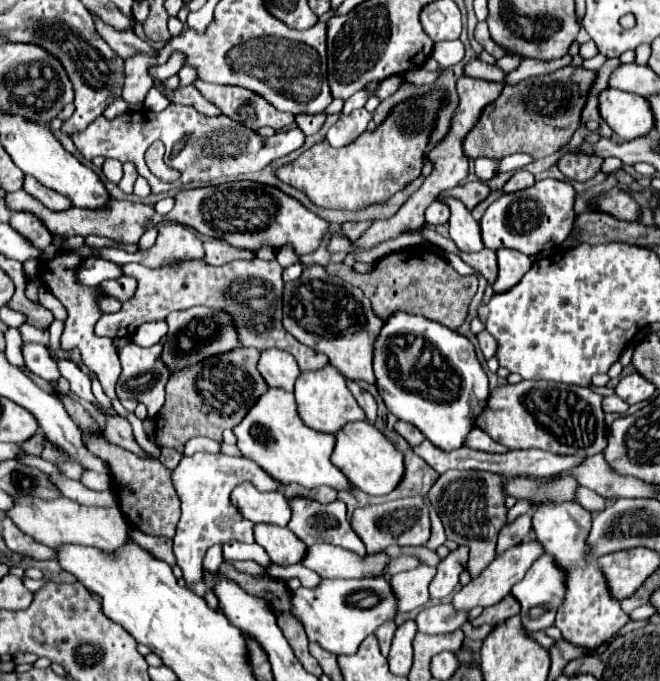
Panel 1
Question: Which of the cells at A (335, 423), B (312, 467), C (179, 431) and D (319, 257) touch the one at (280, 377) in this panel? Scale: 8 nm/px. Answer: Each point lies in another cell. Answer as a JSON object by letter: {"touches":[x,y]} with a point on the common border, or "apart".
{"A":{"touches":[295,381]},"B":{"touches":[281,388]},"C":{"touches":[258,370]},"D":"apart"}

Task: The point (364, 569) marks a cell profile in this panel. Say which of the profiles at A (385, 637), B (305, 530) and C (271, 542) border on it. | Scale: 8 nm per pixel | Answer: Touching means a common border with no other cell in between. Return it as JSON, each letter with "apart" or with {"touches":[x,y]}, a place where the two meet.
{"A":"apart","B":{"touches":[337,545]},"C":{"touches":[304,554]}}

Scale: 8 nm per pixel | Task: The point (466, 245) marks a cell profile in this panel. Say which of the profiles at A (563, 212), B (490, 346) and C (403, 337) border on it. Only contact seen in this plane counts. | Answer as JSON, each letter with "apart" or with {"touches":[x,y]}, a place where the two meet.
{"A":{"touches":[480,234]},"B":"apart","C":"apart"}

